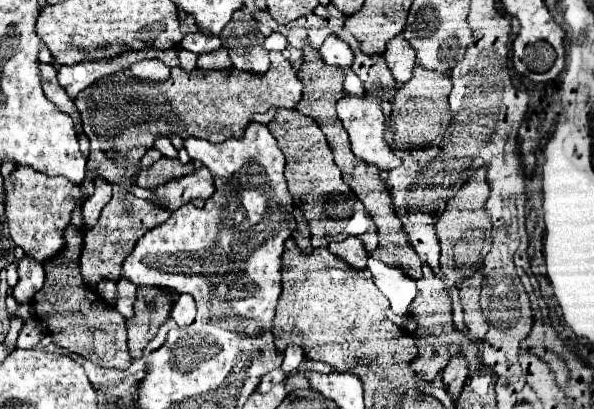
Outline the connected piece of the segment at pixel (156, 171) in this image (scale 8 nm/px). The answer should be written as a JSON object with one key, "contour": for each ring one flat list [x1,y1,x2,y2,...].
{"contour":[[162,157,160,161,156,161,152,167,148,169,140,169,138,173,138,179,136,179,136,185,138,187,146,187,146,189,156,189,160,185,166,185,168,181,174,181,174,179,180,179,188,173,194,171,194,163,180,163,178,159,168,159,168,157]]}

